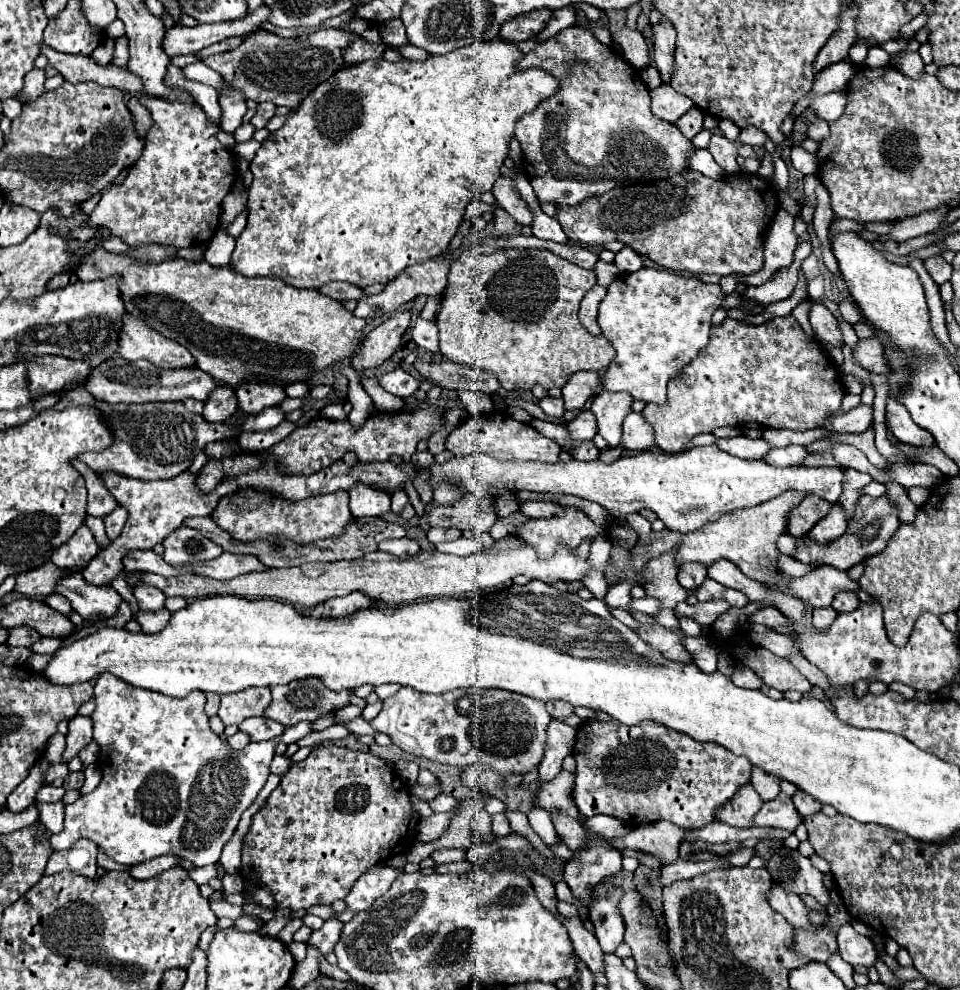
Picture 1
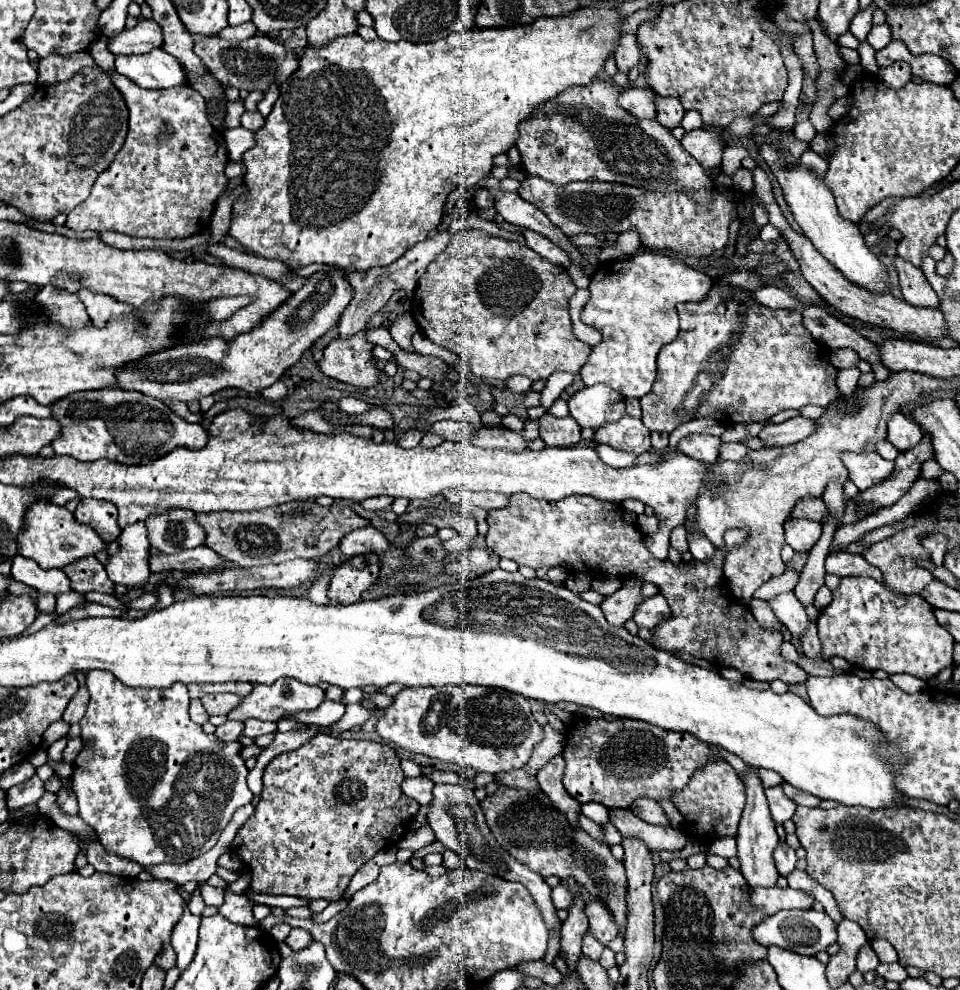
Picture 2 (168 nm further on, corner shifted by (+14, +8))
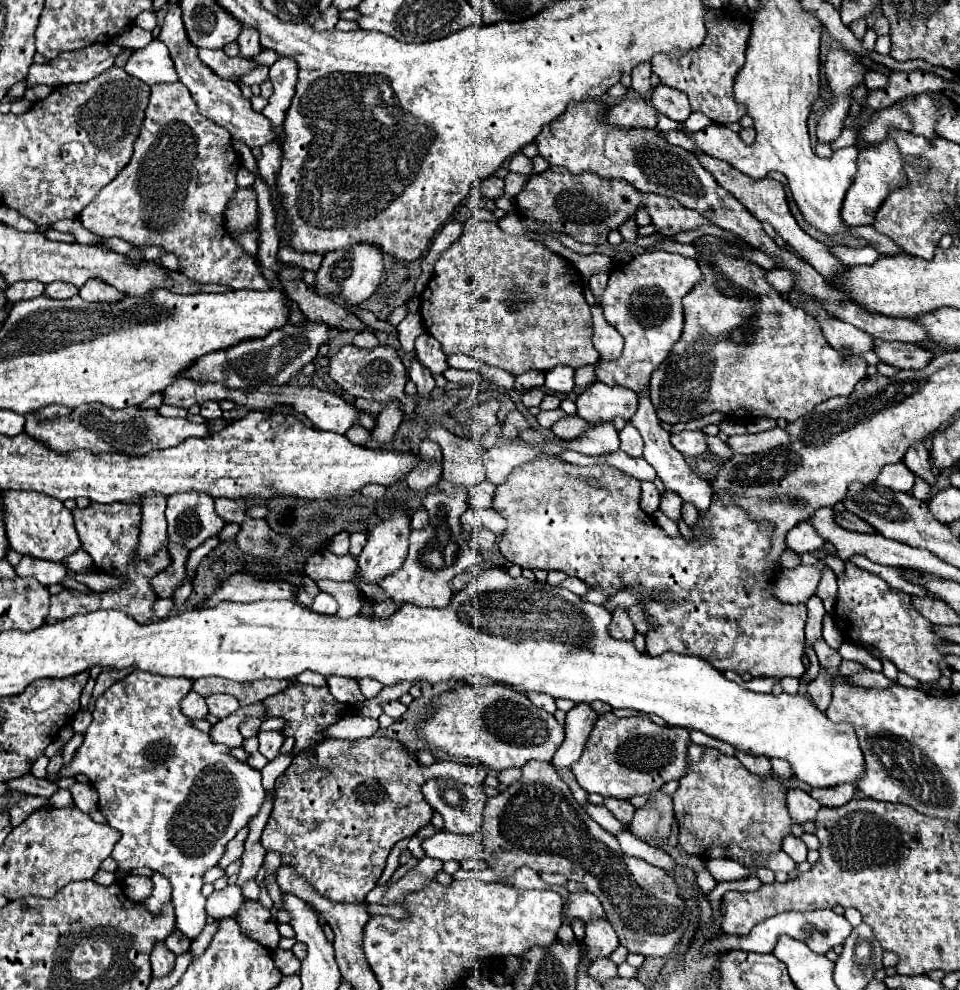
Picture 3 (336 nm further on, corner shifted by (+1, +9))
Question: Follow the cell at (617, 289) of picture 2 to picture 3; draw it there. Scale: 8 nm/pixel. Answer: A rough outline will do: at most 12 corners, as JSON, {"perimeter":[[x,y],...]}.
{"perimeter":[[645,252],[609,274],[623,354],[597,378],[641,392],[683,330],[697,260]]}

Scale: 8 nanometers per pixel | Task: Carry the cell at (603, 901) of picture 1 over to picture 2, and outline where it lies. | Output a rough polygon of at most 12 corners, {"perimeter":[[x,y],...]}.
{"perimeter":[[588,929],[582,939],[582,953],[600,959],[604,945]]}

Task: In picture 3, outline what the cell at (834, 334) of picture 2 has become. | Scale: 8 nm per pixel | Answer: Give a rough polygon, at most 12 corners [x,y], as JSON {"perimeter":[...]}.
{"perimeter":[[875,340],[881,362],[921,370],[933,358],[917,344]]}

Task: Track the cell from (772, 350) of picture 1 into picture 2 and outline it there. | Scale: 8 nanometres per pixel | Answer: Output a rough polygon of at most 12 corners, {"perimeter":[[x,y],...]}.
{"perimeter":[[750,291],[678,305],[640,399],[650,431],[830,405],[798,311]]}

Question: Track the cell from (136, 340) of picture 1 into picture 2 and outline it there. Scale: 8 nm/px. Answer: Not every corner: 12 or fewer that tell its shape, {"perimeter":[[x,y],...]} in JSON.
{"perimeter":[[80,289],[94,327],[108,323],[110,315],[130,313],[114,297]]}

